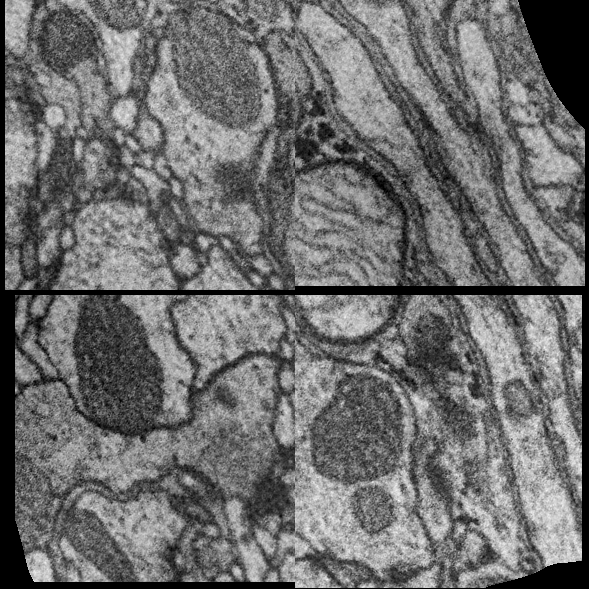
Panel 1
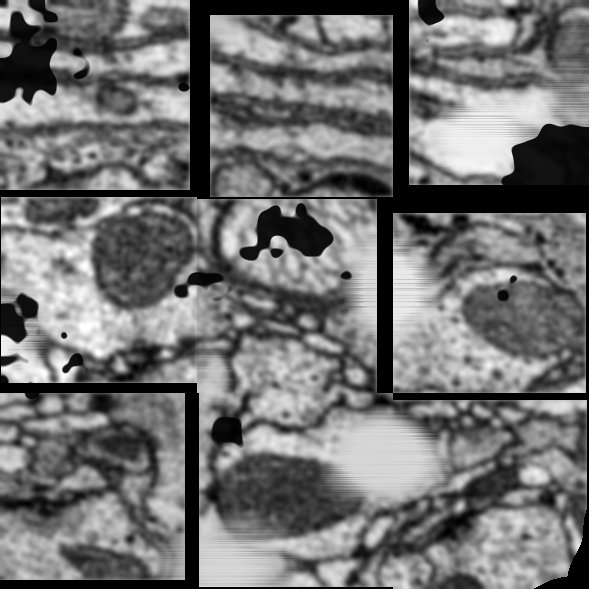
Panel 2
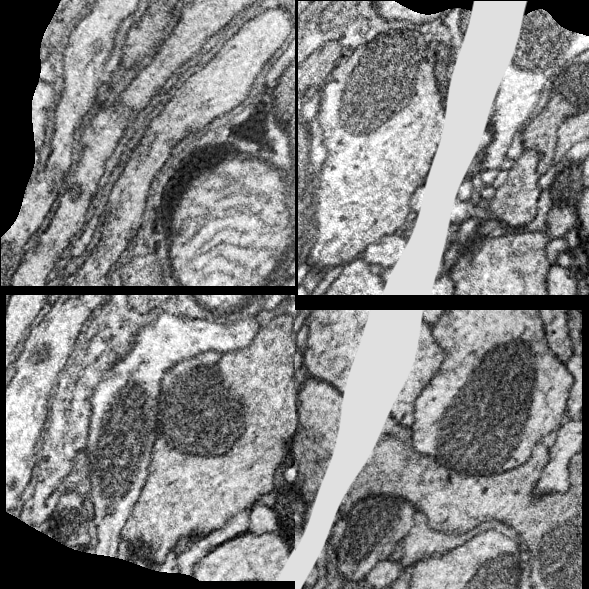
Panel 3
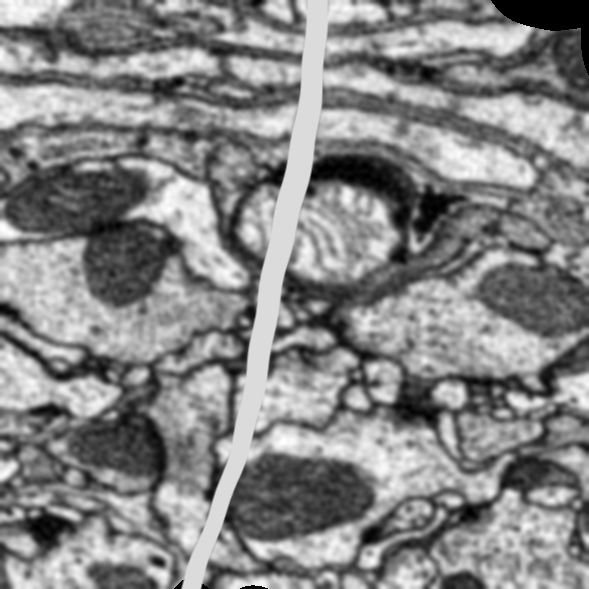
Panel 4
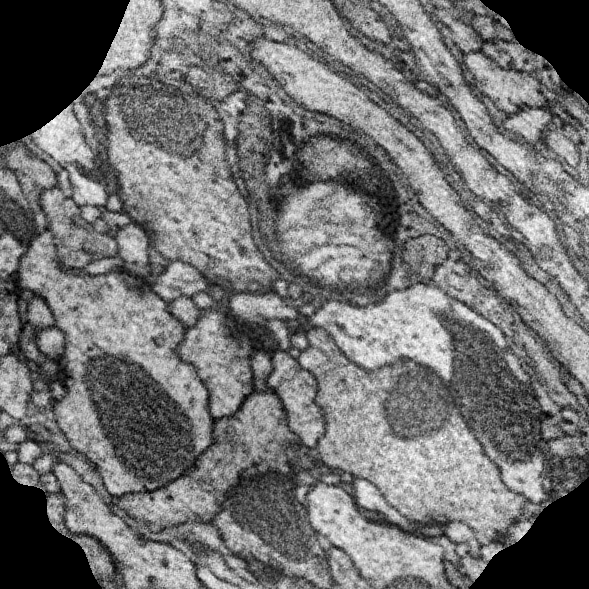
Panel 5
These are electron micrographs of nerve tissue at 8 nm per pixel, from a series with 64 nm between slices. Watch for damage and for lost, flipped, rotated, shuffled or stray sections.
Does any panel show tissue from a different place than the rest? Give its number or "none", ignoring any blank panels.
none

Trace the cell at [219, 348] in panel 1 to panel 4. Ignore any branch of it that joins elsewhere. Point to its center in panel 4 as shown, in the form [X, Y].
[303, 387]

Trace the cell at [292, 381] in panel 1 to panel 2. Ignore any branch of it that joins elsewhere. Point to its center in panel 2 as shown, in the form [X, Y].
[224, 345]

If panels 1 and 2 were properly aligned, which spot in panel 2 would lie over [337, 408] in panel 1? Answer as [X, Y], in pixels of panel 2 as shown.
[169, 272]

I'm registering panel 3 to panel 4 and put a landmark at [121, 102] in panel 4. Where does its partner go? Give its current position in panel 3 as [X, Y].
[44, 345]

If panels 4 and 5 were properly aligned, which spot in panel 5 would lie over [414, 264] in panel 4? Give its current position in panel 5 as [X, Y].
[254, 189]

